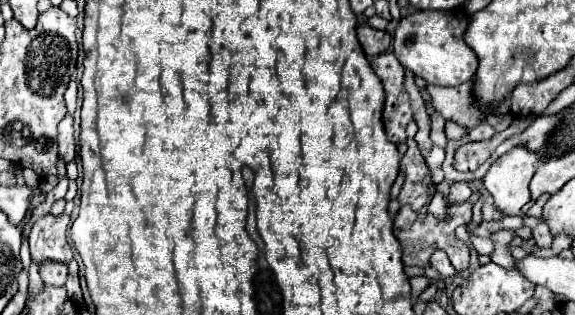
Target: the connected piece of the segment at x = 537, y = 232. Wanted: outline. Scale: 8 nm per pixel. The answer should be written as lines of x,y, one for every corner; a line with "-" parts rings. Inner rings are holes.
541,223
532,229
532,238
539,247
551,248
553,243
553,236
545,223

